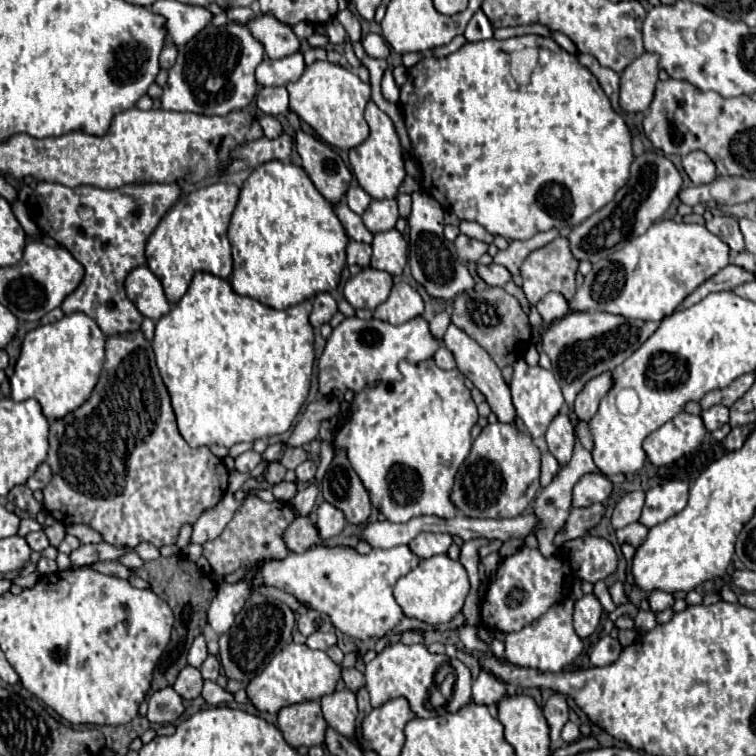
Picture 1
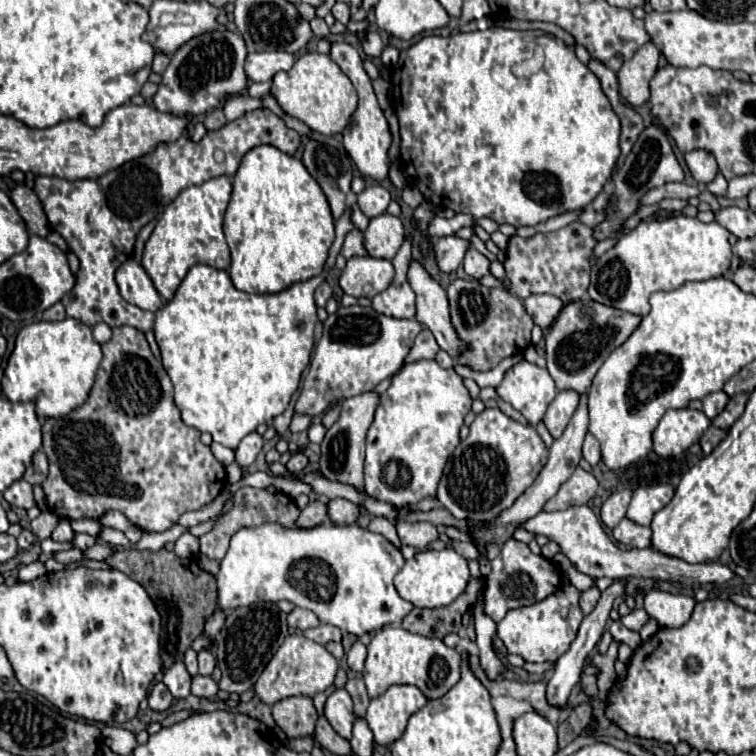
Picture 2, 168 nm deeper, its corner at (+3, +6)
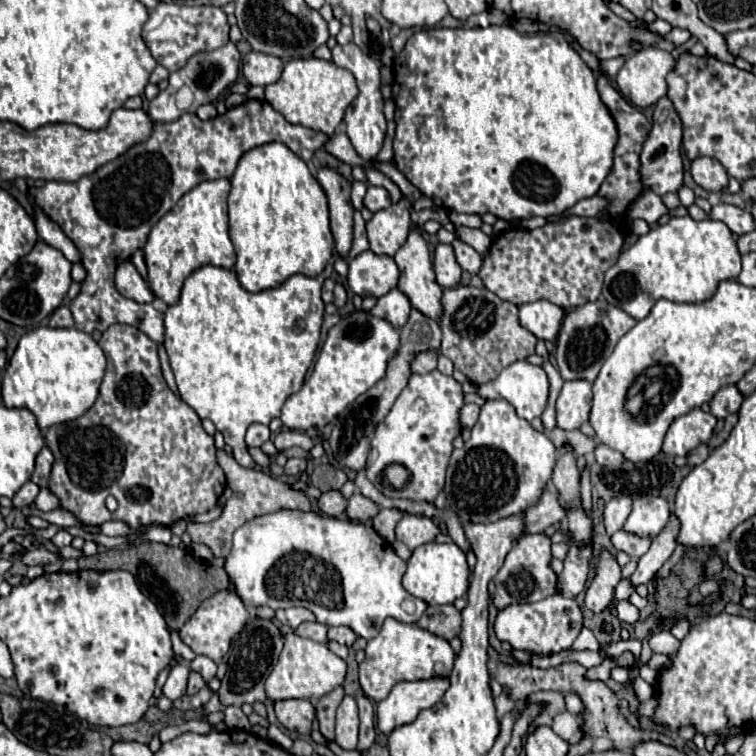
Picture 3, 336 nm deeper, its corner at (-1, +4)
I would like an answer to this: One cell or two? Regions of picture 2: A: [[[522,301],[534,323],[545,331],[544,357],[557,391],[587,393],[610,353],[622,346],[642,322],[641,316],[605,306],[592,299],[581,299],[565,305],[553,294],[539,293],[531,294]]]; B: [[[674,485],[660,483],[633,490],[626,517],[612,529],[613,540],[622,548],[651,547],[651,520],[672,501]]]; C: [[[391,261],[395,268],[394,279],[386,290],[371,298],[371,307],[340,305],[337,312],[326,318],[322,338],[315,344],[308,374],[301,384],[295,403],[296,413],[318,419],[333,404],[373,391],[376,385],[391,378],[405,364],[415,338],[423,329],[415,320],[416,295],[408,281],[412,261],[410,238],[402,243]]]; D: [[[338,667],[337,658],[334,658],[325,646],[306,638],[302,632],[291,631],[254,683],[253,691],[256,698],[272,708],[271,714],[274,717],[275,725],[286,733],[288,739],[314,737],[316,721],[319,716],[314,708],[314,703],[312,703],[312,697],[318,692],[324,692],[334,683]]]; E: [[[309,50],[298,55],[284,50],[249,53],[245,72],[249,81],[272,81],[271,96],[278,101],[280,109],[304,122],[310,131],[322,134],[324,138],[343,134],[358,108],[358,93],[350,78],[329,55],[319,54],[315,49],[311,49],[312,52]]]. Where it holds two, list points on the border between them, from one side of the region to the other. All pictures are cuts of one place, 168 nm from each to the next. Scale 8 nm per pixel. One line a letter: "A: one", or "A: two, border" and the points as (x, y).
A: two, border (565, 305), (555, 316), (546, 331)
B: two, border (626, 517), (638, 523), (649, 527)
C: two, border (371, 307), (379, 313), (392, 317), (414, 319)
D: two, border (311, 697), (308, 695), (291, 695), (276, 701), (270, 706)
E: two, border (297, 55), (295, 62), (288, 71), (279, 71), (271, 80)

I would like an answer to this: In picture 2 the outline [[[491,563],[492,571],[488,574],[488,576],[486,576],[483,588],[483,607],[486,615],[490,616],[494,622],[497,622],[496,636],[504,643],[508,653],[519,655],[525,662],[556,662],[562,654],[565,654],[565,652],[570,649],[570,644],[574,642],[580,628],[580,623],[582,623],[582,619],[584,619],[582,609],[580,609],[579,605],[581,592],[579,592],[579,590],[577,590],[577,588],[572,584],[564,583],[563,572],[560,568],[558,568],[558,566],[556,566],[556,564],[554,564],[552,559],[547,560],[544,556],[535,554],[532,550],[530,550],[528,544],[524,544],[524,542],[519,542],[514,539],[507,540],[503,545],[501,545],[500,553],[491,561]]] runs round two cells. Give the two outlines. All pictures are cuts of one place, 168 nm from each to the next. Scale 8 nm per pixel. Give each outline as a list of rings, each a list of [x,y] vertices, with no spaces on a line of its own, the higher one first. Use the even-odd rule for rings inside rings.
[[[514,539],[501,545],[500,553],[491,561],[492,571],[486,576],[483,588],[483,607],[487,616],[500,622],[509,611],[523,608],[546,599],[562,588],[563,572],[552,559],[535,554],[528,544]]]
[[[563,583],[558,592],[537,604],[506,613],[497,623],[496,636],[504,643],[508,653],[519,655],[525,662],[556,662],[570,649],[584,619],[579,605],[580,593],[572,584]]]

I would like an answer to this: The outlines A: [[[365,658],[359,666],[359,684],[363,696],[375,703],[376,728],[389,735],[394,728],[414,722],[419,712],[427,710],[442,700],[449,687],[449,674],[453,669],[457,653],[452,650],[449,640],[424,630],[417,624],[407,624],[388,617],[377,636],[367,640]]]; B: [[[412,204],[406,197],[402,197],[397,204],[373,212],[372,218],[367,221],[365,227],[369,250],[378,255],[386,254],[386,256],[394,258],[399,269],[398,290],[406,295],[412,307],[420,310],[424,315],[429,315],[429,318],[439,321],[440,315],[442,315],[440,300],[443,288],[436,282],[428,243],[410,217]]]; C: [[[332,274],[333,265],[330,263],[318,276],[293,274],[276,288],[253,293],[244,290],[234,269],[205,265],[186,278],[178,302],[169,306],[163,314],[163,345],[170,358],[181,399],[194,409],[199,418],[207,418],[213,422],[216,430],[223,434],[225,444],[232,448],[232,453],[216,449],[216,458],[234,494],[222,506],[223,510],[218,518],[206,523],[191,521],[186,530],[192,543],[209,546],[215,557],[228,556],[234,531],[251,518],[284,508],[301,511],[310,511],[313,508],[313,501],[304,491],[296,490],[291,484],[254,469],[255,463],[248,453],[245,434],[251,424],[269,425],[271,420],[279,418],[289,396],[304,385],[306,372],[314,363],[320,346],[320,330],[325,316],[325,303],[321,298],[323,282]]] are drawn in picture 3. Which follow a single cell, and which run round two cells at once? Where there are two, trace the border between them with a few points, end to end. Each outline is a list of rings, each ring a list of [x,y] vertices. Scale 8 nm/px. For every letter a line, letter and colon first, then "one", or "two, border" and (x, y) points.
A: two, border (447, 677), (436, 676), (427, 679), (399, 681), (384, 699), (375, 703)
B: two, border (412, 222), (407, 237), (395, 251), (394, 256)
C: two, border (230, 453), (240, 465), (253, 469)

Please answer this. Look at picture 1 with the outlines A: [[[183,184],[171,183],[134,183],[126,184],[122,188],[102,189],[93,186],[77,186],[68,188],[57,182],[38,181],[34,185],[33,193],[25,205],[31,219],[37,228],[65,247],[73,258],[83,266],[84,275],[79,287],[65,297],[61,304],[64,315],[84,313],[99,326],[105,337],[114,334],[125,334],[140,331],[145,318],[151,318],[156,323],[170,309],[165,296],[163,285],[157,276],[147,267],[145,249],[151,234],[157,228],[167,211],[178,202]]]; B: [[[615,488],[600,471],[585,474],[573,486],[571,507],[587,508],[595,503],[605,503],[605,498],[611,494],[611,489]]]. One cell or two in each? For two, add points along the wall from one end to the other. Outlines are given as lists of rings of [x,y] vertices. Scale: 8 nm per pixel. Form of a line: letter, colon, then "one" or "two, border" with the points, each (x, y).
A: two, border (145, 265), (135, 267), (124, 278), (123, 283), (126, 297), (144, 316)
B: one

